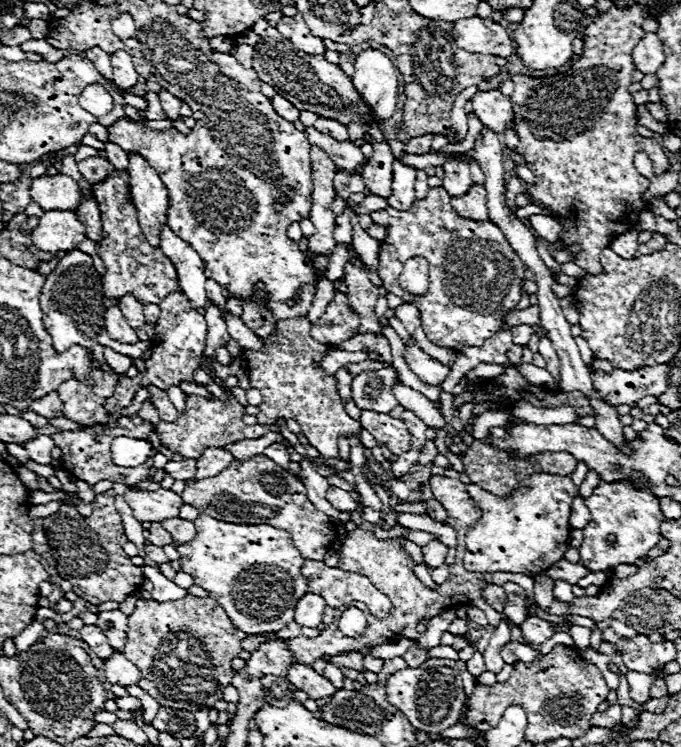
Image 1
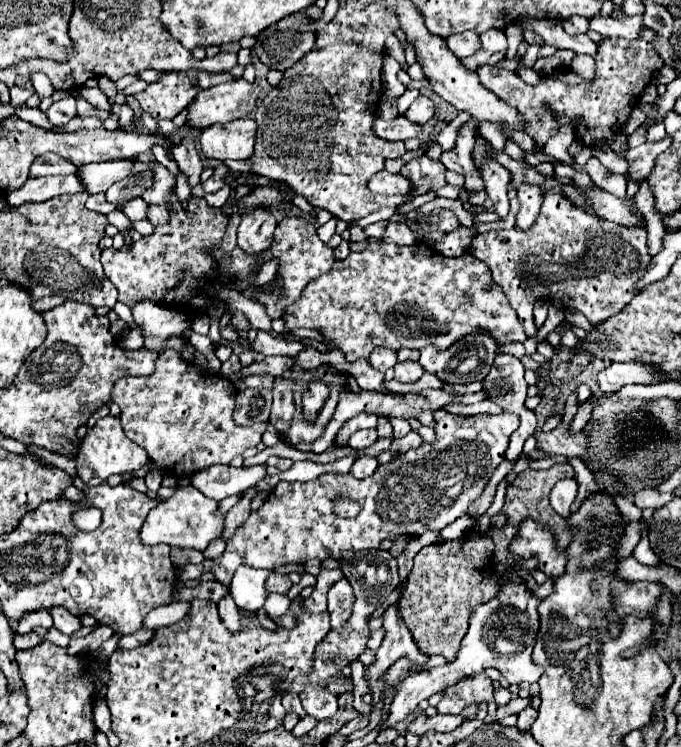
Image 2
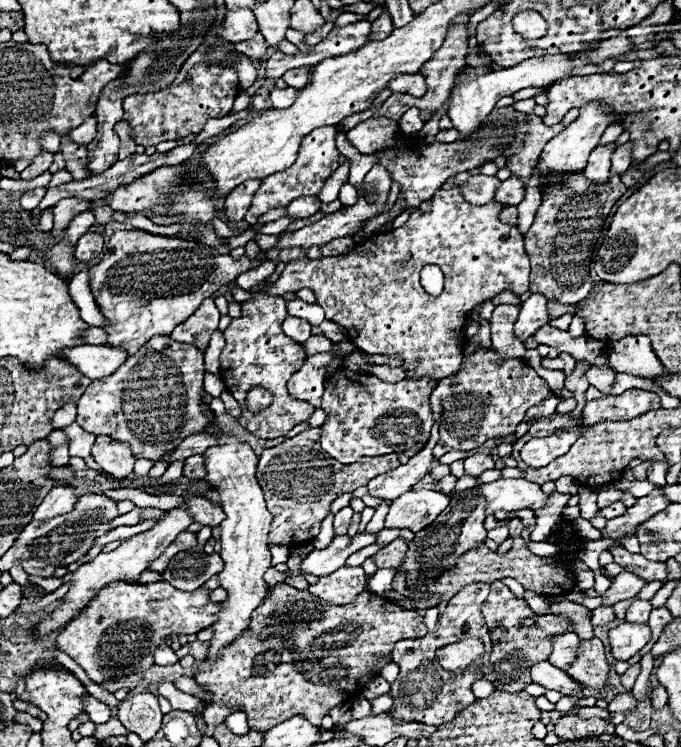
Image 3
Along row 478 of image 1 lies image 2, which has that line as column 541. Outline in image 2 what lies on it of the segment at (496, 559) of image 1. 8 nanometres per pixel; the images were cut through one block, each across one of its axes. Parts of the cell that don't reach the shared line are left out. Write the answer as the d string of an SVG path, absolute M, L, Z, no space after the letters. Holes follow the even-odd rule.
M524 520L520 524L508 550L520 560L538 558L538 570L550 578L562 576L568 562L566 550L556 550L554 532L536 520Z

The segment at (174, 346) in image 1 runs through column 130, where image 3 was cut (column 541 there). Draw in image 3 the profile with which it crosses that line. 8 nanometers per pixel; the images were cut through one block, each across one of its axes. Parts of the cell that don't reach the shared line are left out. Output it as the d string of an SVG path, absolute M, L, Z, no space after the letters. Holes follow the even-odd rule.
M480 348L474 352L468 364L456 374L456 392L452 400L442 402L440 440L434 448L434 456L440 458L452 450L474 450L488 440L502 440L512 444L516 426L524 420L530 406L540 404L550 394L548 384L536 376L536 372L518 358L496 356L492 348Z

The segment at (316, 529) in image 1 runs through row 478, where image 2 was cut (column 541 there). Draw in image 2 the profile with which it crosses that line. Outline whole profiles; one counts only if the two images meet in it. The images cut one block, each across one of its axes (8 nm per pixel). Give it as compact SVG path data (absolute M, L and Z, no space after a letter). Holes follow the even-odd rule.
M560 188L542 192L540 214L528 230L510 228L510 230L492 230L486 234L478 234L472 240L468 252L472 252L472 256L482 260L490 268L492 280L504 290L512 308L518 314L520 324L530 336L534 336L534 330L528 330L526 322L528 318L532 318L532 308L536 300L548 300L548 302L562 300L564 308L580 310L592 324L600 324L608 316L620 312L636 296L634 284L640 280L640 276L644 276L650 264L648 246L646 246L646 228L638 226L626 228L612 222L604 222L584 212L576 204L572 204L572 200L568 200Z

